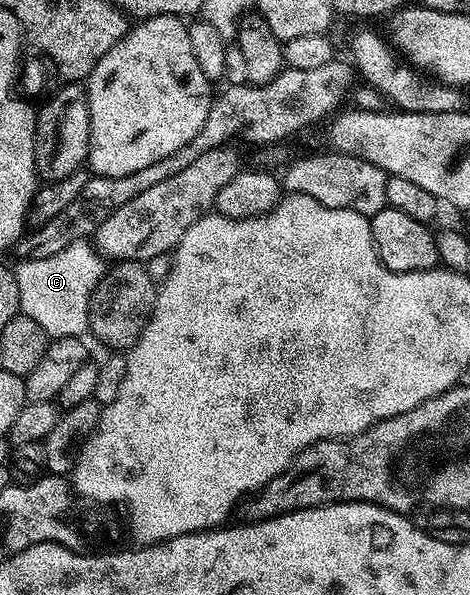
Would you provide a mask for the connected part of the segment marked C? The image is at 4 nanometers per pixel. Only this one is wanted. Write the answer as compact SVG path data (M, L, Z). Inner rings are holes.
M88 239L71 242L71 246L51 254L51 258L22 260L16 265L21 312L39 322L50 338L84 337L89 332L89 303L95 286L107 271L107 261Z

